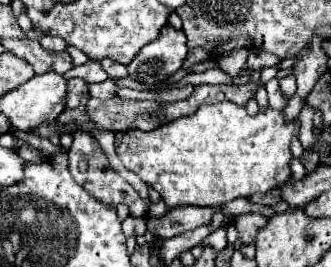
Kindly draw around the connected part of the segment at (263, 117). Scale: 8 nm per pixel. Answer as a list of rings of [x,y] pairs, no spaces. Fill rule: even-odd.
[[[215,103],[201,105],[193,115],[181,117],[177,121],[165,123],[153,131],[137,131],[129,129],[125,133],[115,135],[115,151],[121,163],[137,173],[147,185],[155,187],[159,195],[165,199],[167,207],[179,205],[201,205],[201,207],[217,207],[229,203],[237,197],[251,197],[255,193],[267,193],[281,183],[291,179],[291,141],[299,135],[301,123],[299,119],[287,121],[283,109],[259,109],[257,115],[249,115],[245,107],[233,103]]]

